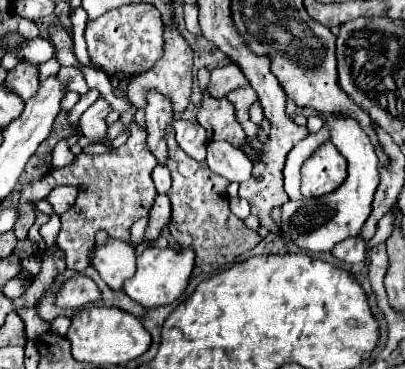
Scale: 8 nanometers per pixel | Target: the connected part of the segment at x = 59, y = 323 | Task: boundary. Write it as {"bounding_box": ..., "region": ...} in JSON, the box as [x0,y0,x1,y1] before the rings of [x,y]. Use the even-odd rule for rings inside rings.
{"bounding_box":[51,316,71,336],"region":[[[59,316],[51,322],[51,331],[55,334],[65,336],[71,324],[71,319]]]}

